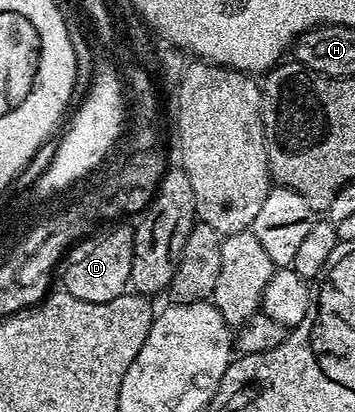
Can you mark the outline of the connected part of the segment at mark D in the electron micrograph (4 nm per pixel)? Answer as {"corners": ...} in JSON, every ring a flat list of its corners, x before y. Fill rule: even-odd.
{"corners":[[114,224,99,230,102,230,99,234,94,234,83,242,82,239,75,241,60,263,61,289,76,296,76,300,88,300,92,304,104,304,127,293,134,259,133,225]]}

